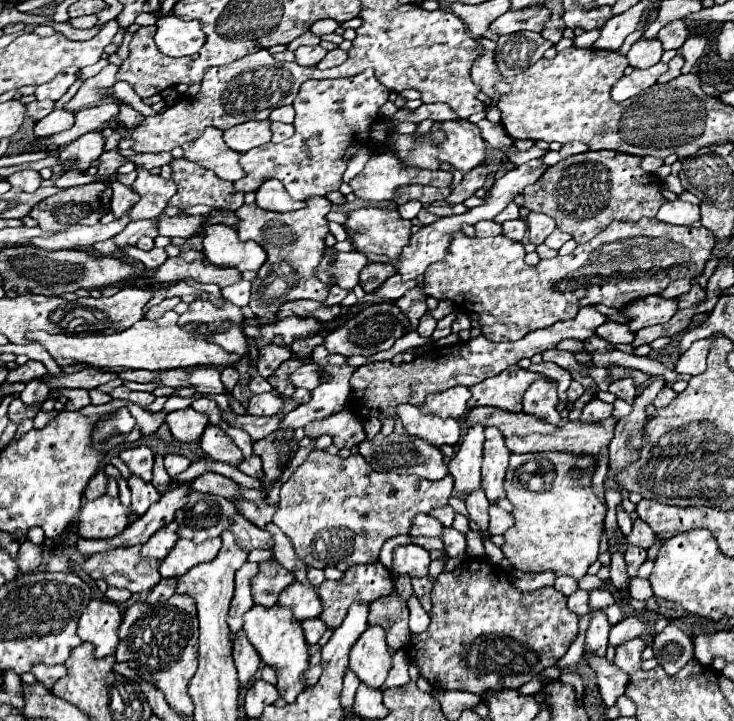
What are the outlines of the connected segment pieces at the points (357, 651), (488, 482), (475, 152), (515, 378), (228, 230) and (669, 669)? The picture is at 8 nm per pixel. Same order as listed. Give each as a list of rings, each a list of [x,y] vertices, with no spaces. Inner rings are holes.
[[[368,627],[350,651],[350,669],[368,687],[382,689],[392,667],[382,627]]]
[[[496,427],[484,429],[484,467],[482,467],[482,489],[490,503],[498,503],[506,497],[502,483],[508,469],[510,451],[506,449],[504,437]]]
[[[456,119],[440,123],[438,129],[446,135],[446,141],[436,143],[440,161],[454,165],[460,173],[468,173],[486,161],[486,141],[474,123]]]
[[[518,365],[510,367],[504,373],[470,387],[472,397],[468,401],[468,407],[490,405],[490,407],[498,407],[498,409],[516,413],[522,409],[522,405],[520,405],[522,395],[526,393],[528,385],[532,381],[536,381],[536,377],[542,377],[542,375],[520,369]]]
[[[210,225],[204,233],[204,253],[218,267],[236,267],[240,271],[258,271],[264,261],[264,249],[254,241],[240,241],[238,231],[228,225]]]
[[[670,623],[654,637],[652,649],[656,661],[660,663],[660,667],[664,667],[668,675],[678,673],[694,657],[694,645],[690,635],[686,635],[674,623]]]

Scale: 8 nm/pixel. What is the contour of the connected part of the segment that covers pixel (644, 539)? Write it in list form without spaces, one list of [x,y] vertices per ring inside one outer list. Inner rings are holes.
[[[636,519],[636,521],[634,521],[634,529],[632,529],[632,533],[626,535],[624,539],[626,539],[628,545],[636,545],[636,547],[644,547],[644,549],[648,549],[648,547],[656,541],[656,535],[654,535],[654,531],[652,531],[652,527],[650,527],[648,523]]]

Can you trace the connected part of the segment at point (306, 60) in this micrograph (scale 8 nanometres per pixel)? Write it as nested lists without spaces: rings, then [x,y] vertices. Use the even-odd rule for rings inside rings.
[[[314,45],[314,47],[298,47],[296,51],[296,63],[298,65],[308,65],[308,67],[312,67],[312,65],[316,65],[320,59],[324,59],[324,49],[320,47],[320,45]]]

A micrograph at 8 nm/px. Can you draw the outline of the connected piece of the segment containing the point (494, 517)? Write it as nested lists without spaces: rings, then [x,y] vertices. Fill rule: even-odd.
[[[490,505],[490,533],[502,535],[514,525],[514,517],[498,505]]]

